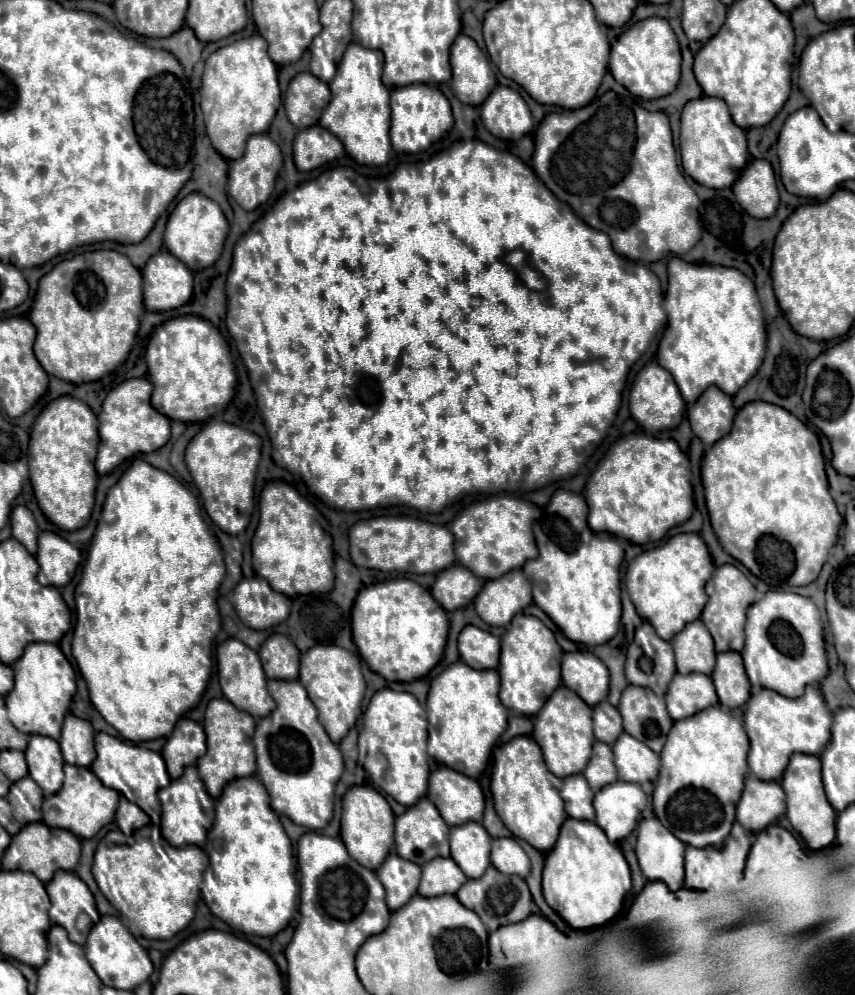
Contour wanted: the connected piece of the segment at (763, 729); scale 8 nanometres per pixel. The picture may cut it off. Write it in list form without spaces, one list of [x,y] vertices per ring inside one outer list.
[[[815,686],[805,688],[805,694],[795,700],[767,688],[753,692],[745,706],[745,732],[751,740],[751,750],[747,756],[751,774],[759,780],[779,782],[791,754],[821,754],[821,748],[829,742],[829,724],[831,712],[827,710],[821,690]]]

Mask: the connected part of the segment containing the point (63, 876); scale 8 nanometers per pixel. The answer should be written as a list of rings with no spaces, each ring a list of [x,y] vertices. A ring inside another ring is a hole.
[[[57,872],[57,876],[45,884],[45,890],[51,902],[48,912],[51,923],[65,928],[70,940],[83,946],[91,927],[86,932],[82,923],[99,920],[87,884],[75,872]]]

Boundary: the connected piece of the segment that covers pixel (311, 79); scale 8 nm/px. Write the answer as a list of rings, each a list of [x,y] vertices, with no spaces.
[[[301,72],[289,82],[285,94],[287,118],[299,130],[309,128],[319,122],[319,116],[325,104],[329,104],[329,100],[331,100],[329,86],[311,72]]]

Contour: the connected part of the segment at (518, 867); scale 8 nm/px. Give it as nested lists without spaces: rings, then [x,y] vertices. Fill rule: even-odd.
[[[495,838],[491,848],[491,864],[505,874],[527,876],[529,874],[529,858],[525,850],[519,846],[515,838]]]

